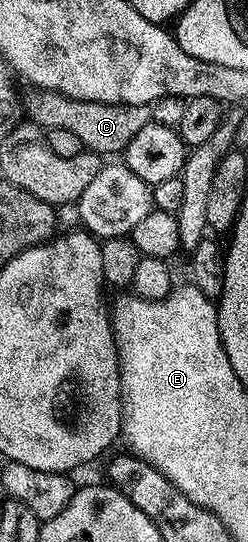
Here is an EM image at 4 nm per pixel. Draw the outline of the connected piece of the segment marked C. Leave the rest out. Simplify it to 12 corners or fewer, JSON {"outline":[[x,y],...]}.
{"outline":[[55,90],[26,99],[30,121],[65,128],[84,151],[122,155],[151,106],[77,100]]}

